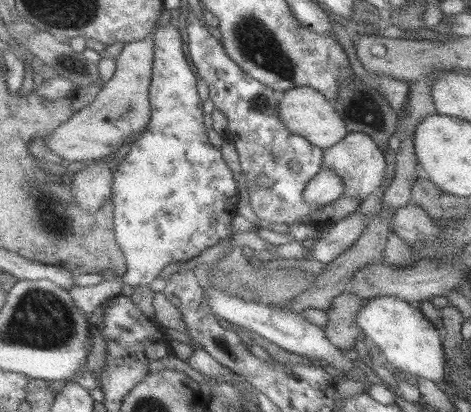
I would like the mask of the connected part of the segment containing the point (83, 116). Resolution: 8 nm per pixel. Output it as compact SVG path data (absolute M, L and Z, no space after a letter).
M148 37L140 41L132 41L123 46L116 59L116 70L101 88L95 100L84 108L75 111L74 114L59 127L55 128L46 138L45 145L49 151L62 159L70 162L86 162L90 159L111 158L124 143L131 139L132 133L143 131L151 117L149 88L152 80L152 67L154 58L154 43Z

